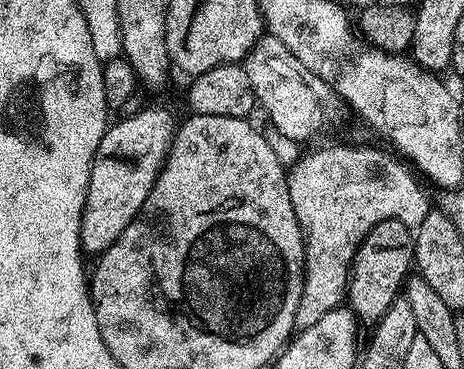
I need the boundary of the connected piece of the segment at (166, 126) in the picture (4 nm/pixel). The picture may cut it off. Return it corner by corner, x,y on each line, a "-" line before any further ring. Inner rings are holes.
152,108
138,112
138,116
113,121
104,131
102,140
98,144
96,158
92,161
90,184
86,192
86,204
80,225
80,244
85,255
99,256
103,254
138,217
142,204
146,204
146,196
150,196
150,188
154,188
160,169
164,167
164,158
172,147
173,133
174,121
172,122
171,116
164,110
152,110

